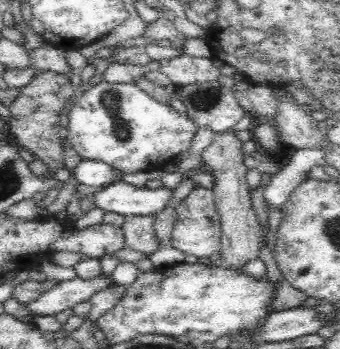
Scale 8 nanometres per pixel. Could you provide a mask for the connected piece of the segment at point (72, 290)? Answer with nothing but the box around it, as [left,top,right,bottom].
[26,276,113,318]

